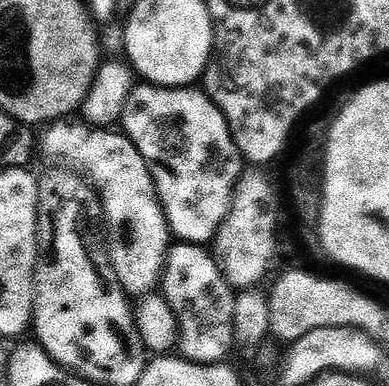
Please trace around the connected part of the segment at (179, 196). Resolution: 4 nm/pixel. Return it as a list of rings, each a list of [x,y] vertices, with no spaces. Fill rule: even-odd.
[[[134,86],[126,101],[124,134],[129,136],[129,140],[137,146],[139,153],[152,168],[157,200],[165,210],[165,220],[169,222],[170,232],[183,243],[212,244],[231,207],[233,190],[236,189],[243,170],[243,156],[237,150],[223,113],[210,101],[204,90],[141,86],[145,87]]]

